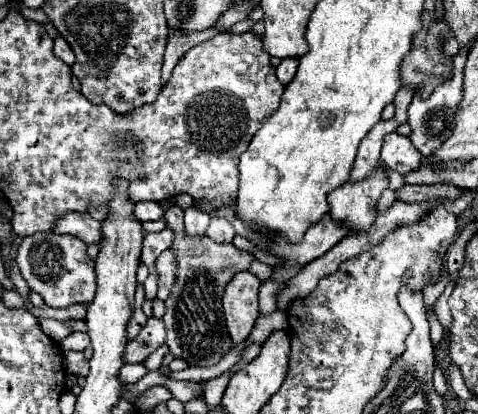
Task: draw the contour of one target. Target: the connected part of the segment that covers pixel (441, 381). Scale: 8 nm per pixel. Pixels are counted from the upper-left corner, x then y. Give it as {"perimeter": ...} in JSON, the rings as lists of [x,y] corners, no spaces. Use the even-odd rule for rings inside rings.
{"perimeter":[[[432,342],[434,344],[434,350],[436,350],[436,374],[434,374],[434,388],[436,392],[440,392],[440,396],[446,396],[446,390],[448,390],[448,382],[444,378],[444,372],[442,372],[442,366],[440,366],[440,356],[438,356],[438,344],[440,342]]]}

